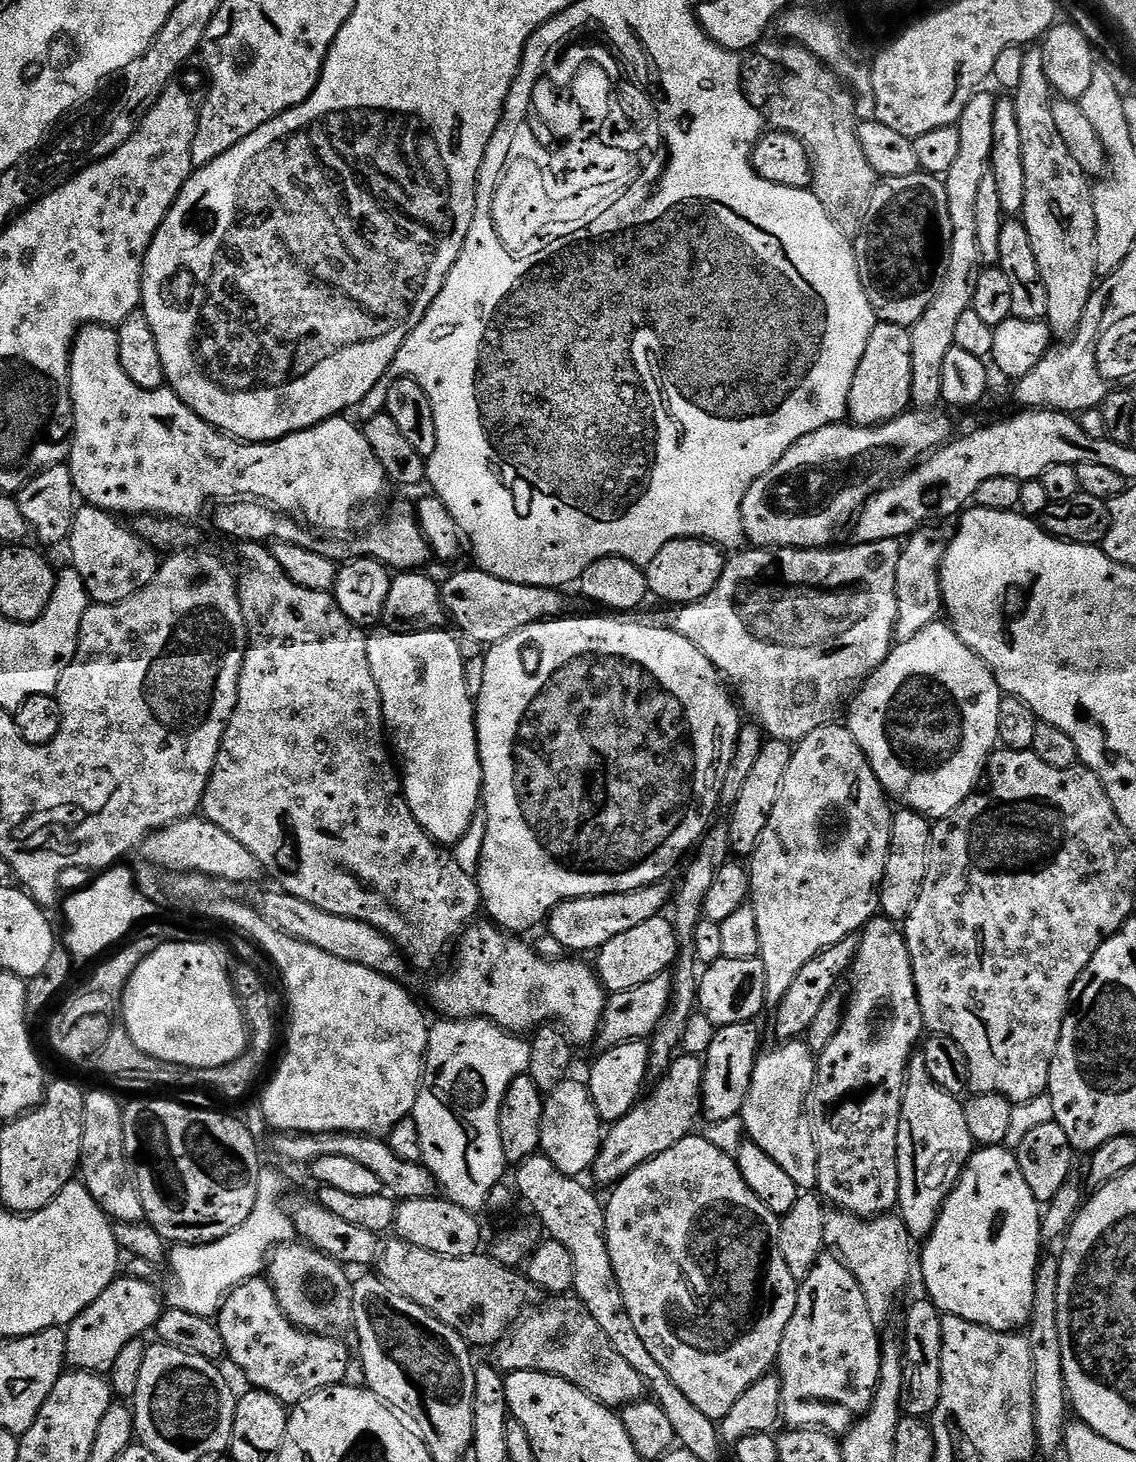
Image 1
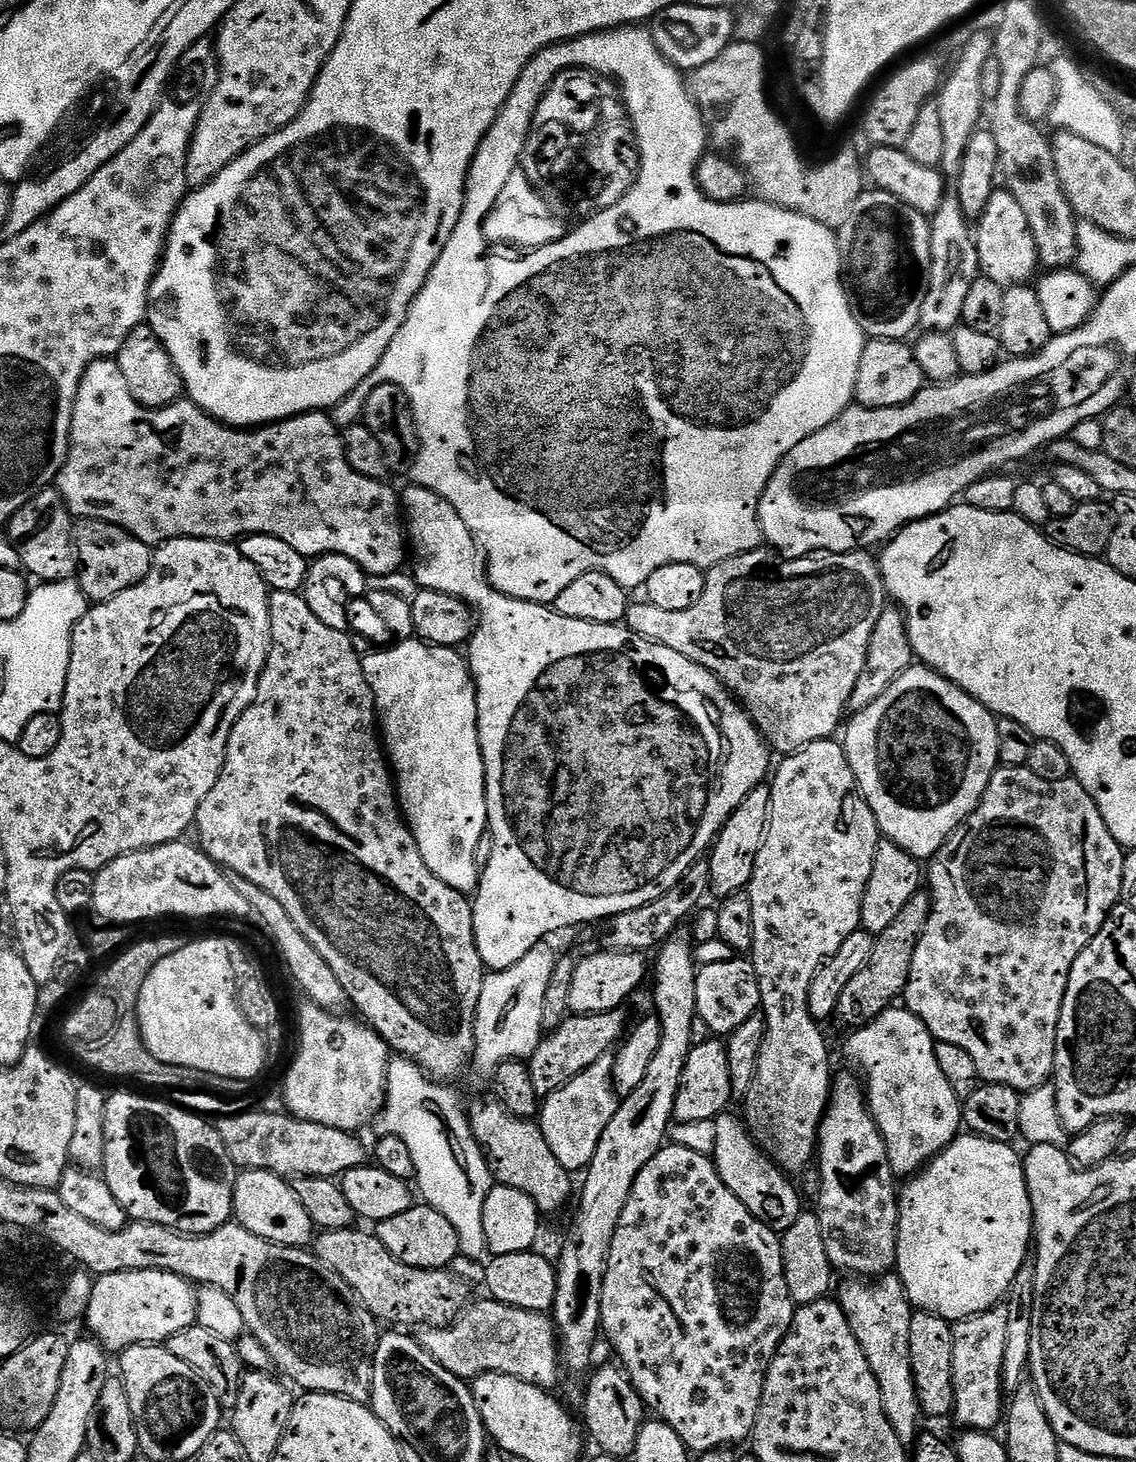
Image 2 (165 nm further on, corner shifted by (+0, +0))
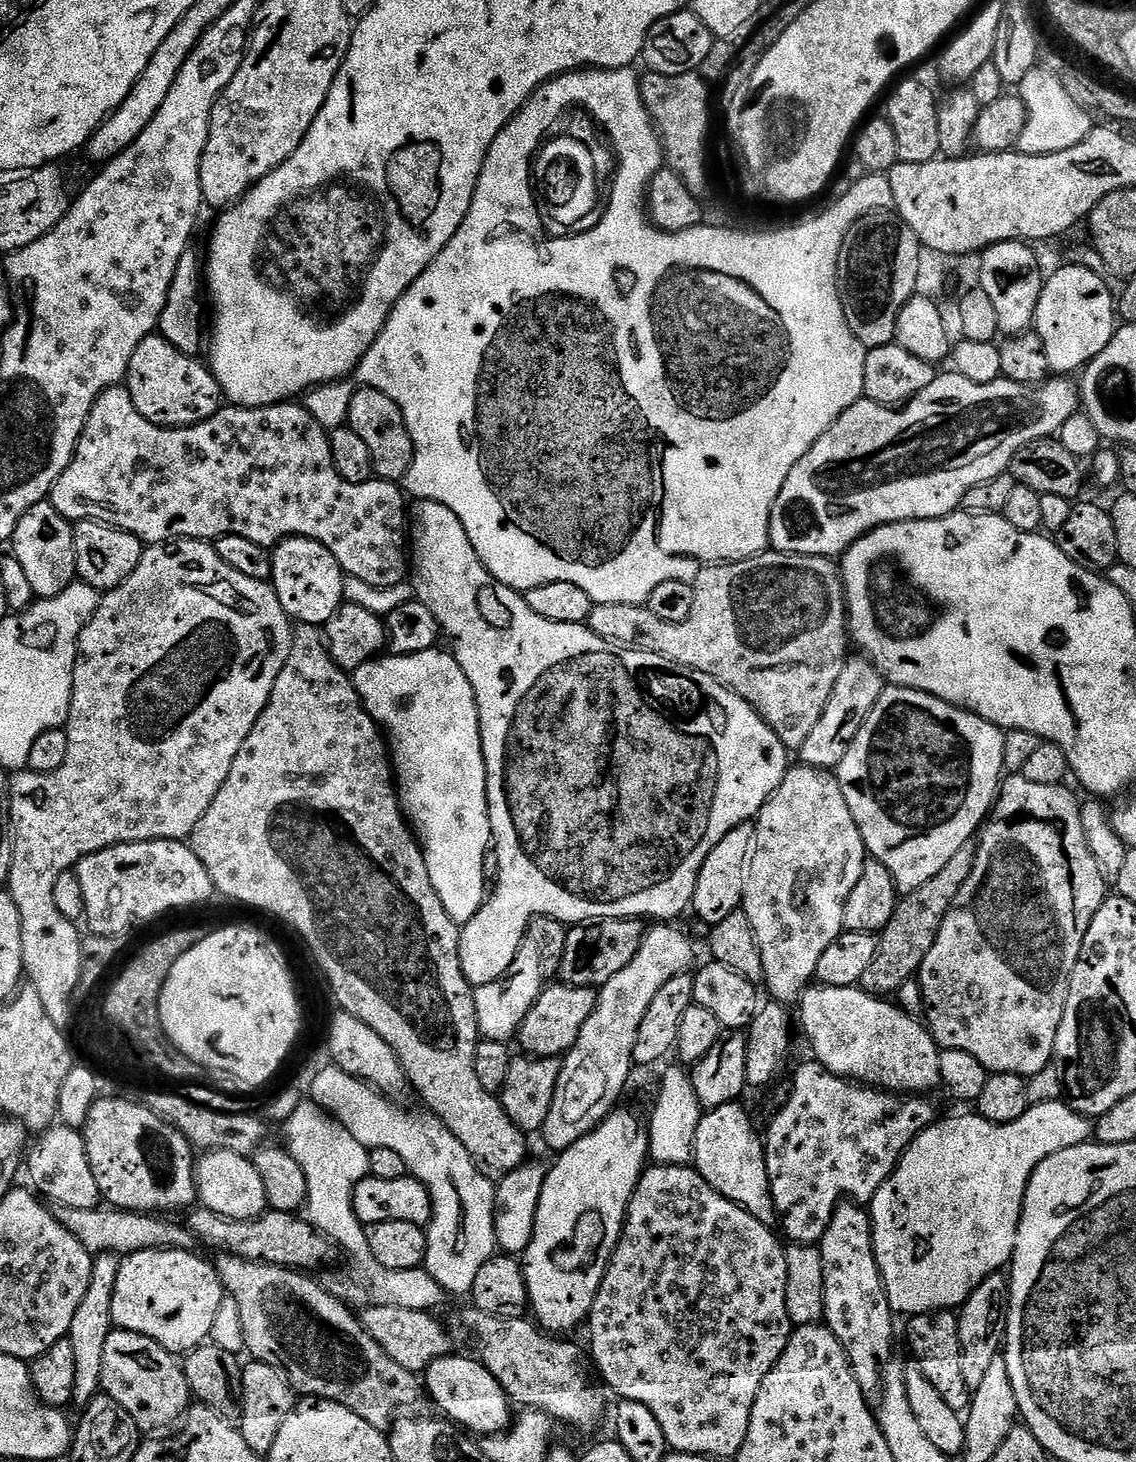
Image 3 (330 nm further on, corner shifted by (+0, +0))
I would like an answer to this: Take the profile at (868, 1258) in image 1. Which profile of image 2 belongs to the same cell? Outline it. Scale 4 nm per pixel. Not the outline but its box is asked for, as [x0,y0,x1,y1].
[838,1274,922,1446]

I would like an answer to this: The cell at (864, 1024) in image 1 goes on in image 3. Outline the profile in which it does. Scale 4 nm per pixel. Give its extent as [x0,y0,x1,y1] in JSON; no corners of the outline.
[818,1202,896,1402]

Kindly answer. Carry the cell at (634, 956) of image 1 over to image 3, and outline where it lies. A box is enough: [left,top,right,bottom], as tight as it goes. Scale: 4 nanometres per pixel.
[518,982,597,1057]

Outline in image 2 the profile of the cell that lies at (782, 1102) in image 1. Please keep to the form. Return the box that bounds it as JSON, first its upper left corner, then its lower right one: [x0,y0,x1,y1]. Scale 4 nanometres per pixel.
[742,738,882,1174]

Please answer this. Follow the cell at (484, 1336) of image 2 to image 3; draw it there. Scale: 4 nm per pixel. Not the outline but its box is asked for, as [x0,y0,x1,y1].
[359,1306,453,1374]

